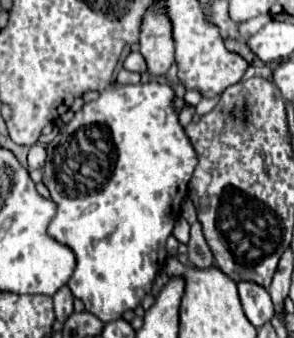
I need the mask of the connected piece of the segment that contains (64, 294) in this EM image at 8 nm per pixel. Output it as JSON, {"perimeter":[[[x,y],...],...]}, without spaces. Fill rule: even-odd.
{"perimeter":[[[61,287],[61,291],[57,291],[53,295],[53,301],[55,301],[55,315],[57,315],[57,321],[67,321],[67,317],[73,313],[73,295],[69,291],[69,287]]]}

